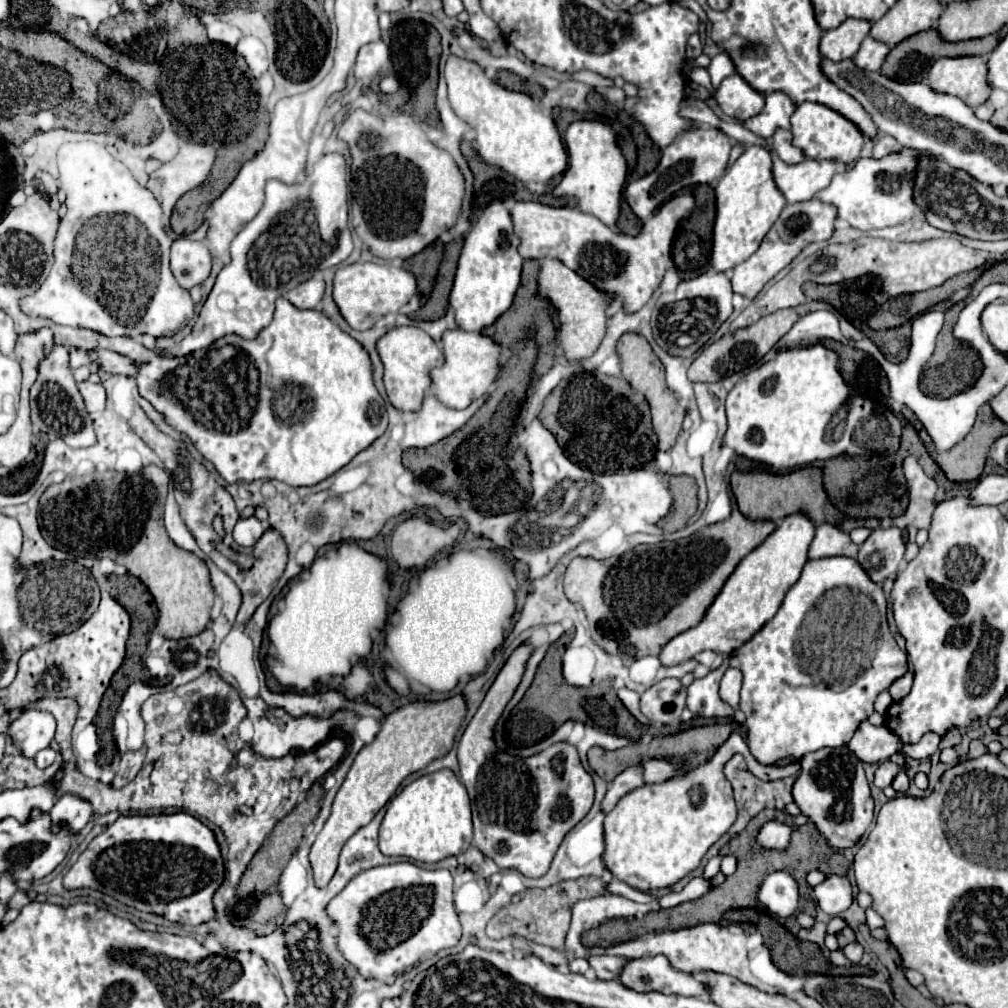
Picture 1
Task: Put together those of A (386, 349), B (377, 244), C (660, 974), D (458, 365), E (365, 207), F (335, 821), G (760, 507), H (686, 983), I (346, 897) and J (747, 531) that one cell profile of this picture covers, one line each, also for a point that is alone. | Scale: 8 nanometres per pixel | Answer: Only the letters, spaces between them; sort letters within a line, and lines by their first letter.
A
B E
C H
D
F
G
I
J

